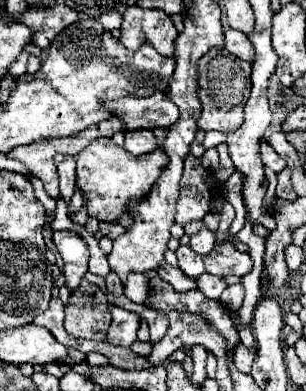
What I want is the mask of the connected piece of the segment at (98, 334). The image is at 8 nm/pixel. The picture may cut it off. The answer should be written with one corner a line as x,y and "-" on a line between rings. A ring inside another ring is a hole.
91,282
91,290
77,290
65,306
65,330
73,338
107,342
107,330
113,322
107,294

